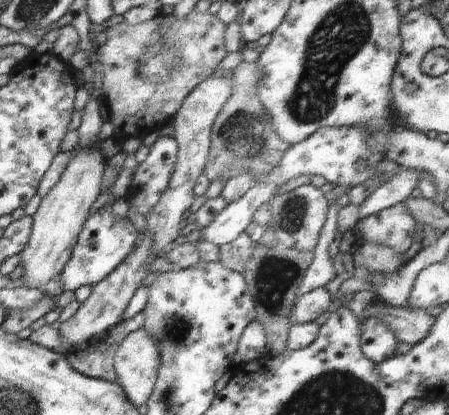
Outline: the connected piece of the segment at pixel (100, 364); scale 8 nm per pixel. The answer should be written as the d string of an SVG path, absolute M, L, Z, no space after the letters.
M141 310L131 319L115 324L98 337L93 336L77 342L65 355L70 367L86 376L117 382L112 355L129 333L144 325L145 318L144 311Z

